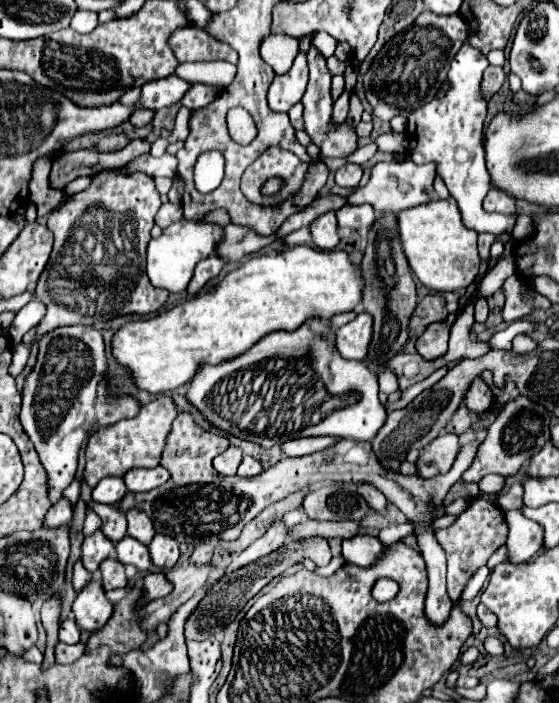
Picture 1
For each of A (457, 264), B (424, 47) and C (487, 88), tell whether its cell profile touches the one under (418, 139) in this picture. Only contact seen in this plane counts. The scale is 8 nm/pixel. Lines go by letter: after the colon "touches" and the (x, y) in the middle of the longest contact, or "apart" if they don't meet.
A: touches (461, 217)
B: touches (453, 59)
C: touches (479, 86)

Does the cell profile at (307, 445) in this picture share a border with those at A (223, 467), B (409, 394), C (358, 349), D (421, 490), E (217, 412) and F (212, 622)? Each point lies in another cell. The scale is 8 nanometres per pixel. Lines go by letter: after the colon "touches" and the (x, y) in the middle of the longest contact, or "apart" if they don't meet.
A: apart
B: apart
C: apart
D: touches (309, 453)
E: touches (309, 436)
F: apart

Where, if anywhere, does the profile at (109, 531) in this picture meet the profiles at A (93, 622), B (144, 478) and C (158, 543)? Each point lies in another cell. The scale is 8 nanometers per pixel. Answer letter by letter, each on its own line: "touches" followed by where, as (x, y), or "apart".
A: apart
B: apart
C: apart

